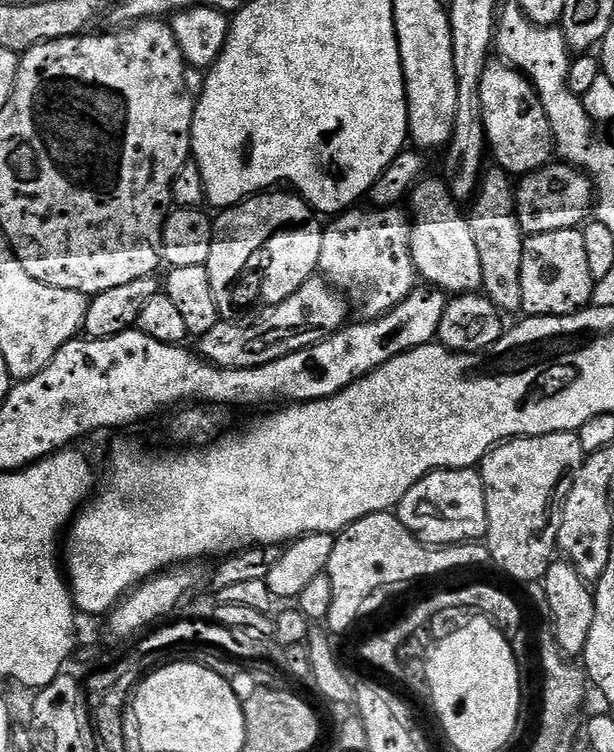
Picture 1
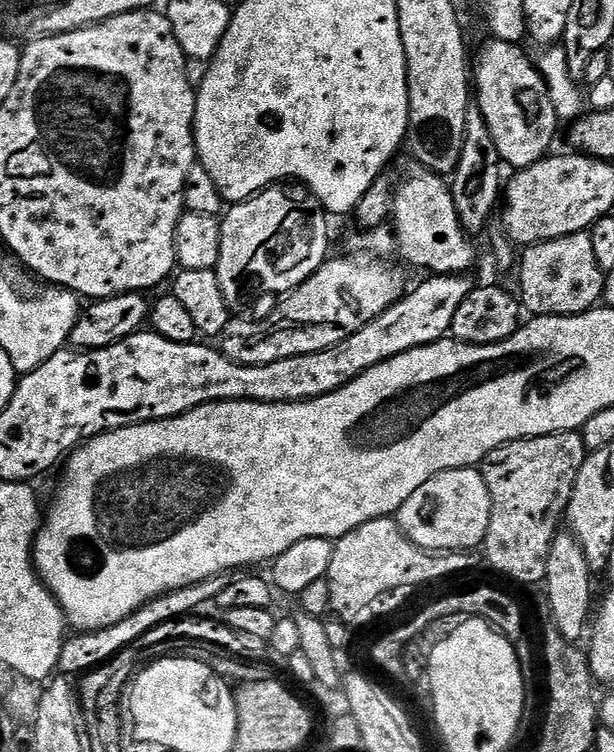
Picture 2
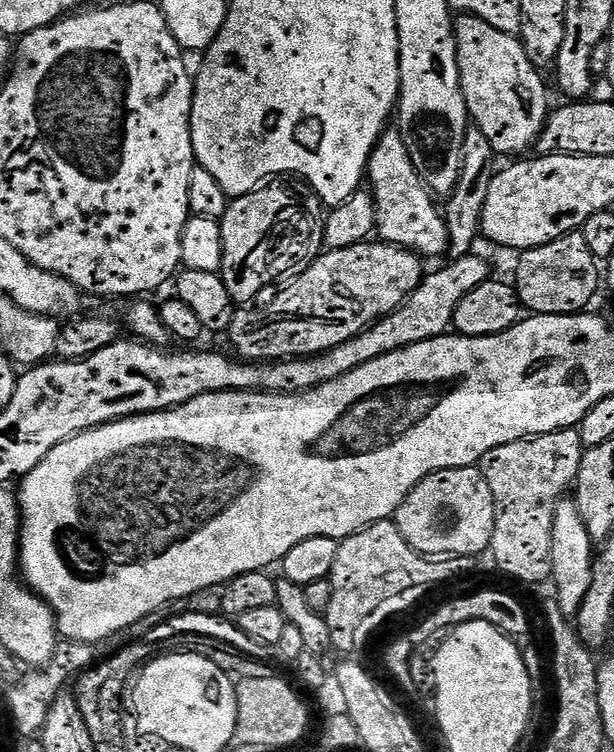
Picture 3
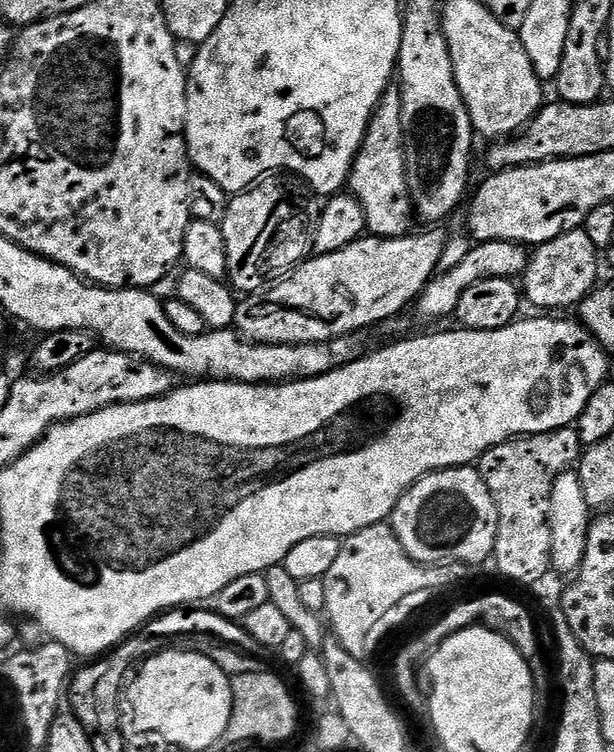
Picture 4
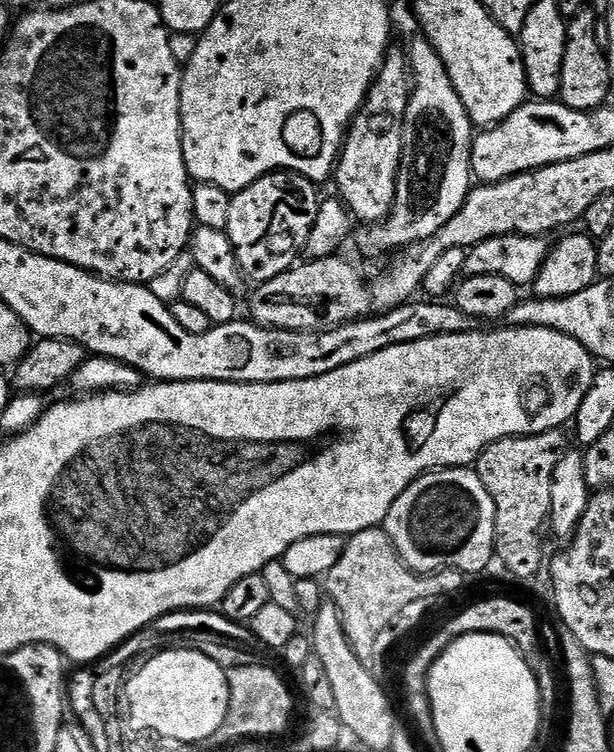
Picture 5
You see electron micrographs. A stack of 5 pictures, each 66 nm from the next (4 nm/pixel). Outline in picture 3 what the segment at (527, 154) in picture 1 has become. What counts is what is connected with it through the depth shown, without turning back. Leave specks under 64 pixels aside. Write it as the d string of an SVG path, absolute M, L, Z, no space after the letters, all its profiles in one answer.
M460 14L455 17L454 27L456 29L456 49L458 50L458 70L460 71L460 85L462 86L462 94L464 101L468 107L468 115L471 123L475 127L482 130L482 134L486 134L486 138L490 142L490 146L494 146L494 150L501 157L512 156L510 158L519 157L527 148L531 149L536 141L540 138L540 131L544 128L544 123L548 121L550 115L550 107L548 108L548 88L544 85L544 80L540 77L541 69L532 63L528 57L528 51L524 49L524 44L519 38L519 35L511 36L502 30L494 30L494 26L490 26L490 22L486 22L477 16L469 16L467 14Z

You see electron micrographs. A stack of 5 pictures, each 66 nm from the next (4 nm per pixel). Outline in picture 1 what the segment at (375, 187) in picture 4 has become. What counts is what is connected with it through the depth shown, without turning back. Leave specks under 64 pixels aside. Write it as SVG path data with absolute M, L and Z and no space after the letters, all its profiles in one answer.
M429 178L421 179L420 183L412 189L410 193L410 223L412 229L410 230L410 254L414 258L414 266L421 281L427 282L431 287L440 289L445 294L476 294L482 288L482 262L478 259L478 249L474 247L474 234L470 234L470 226L468 225L467 215L462 211L460 213L461 205L448 192L448 185L443 179L428 180Z

